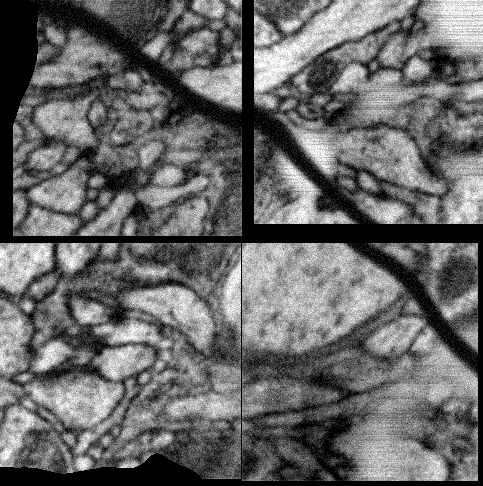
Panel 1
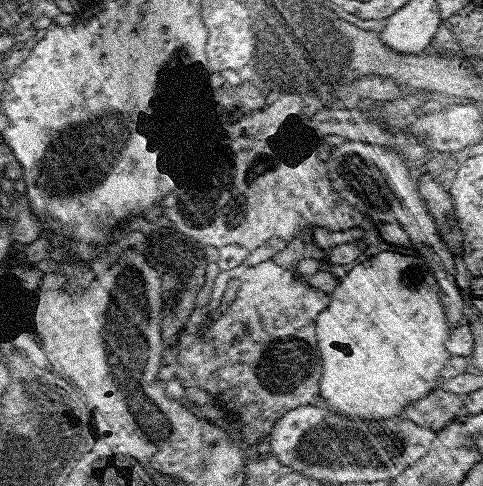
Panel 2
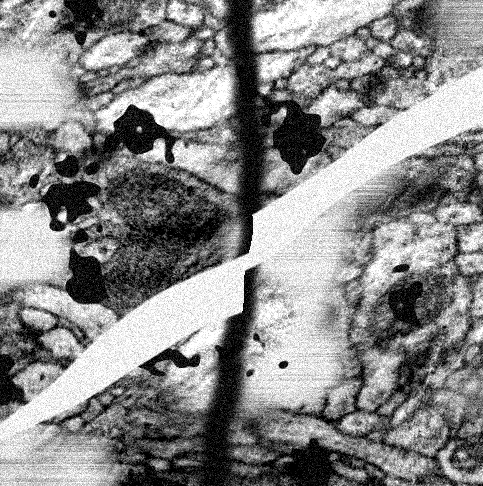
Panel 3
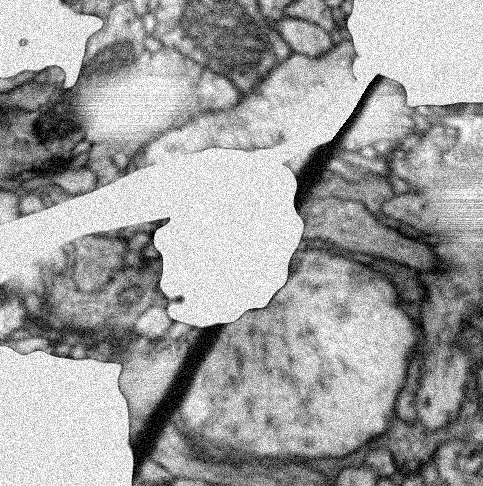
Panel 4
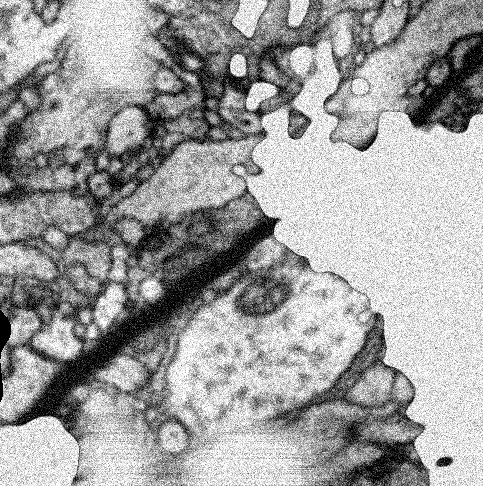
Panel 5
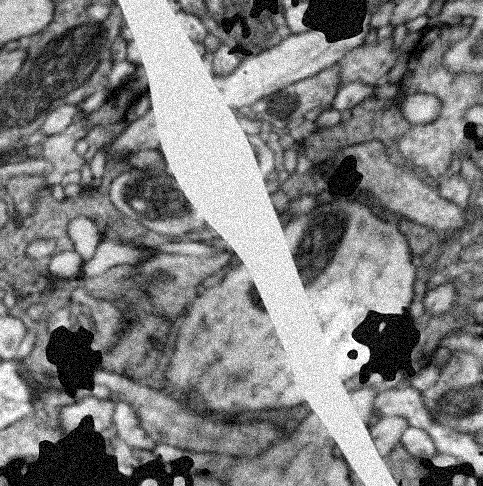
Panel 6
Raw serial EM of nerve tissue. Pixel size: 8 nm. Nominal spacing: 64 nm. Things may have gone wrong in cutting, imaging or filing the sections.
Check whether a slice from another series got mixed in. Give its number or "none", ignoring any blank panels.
2

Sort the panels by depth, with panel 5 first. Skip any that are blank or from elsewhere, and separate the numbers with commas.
5, 3, 1, 4, 6

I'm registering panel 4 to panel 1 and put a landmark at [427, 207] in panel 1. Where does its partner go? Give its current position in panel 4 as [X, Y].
[395, 272]

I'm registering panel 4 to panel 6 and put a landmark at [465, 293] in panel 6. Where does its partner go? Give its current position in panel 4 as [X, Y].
[467, 392]

